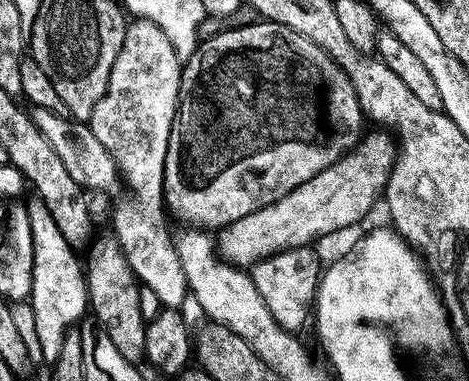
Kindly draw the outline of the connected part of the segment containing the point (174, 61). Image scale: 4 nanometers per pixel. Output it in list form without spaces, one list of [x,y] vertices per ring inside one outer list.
[[[131,19],[126,25],[120,54],[116,54],[116,62],[112,62],[106,93],[96,102],[88,121],[90,132],[114,160],[121,179],[123,176],[134,191],[134,196],[120,201],[114,208],[113,239],[130,261],[135,277],[155,292],[163,308],[176,309],[183,307],[186,296],[188,300],[188,285],[183,257],[178,257],[166,229],[168,216],[164,211],[162,179],[168,138],[178,109],[183,67],[172,42],[168,42],[156,22]]]

